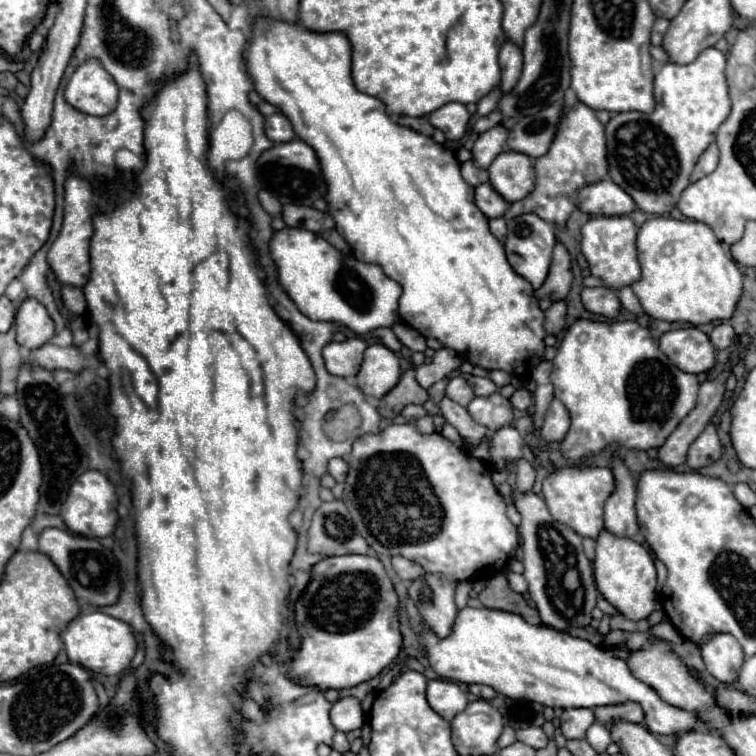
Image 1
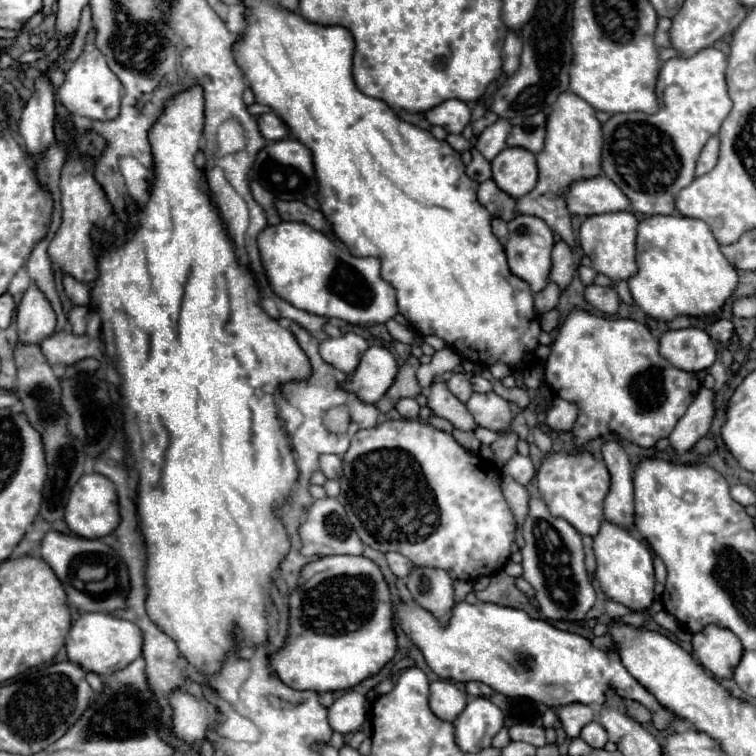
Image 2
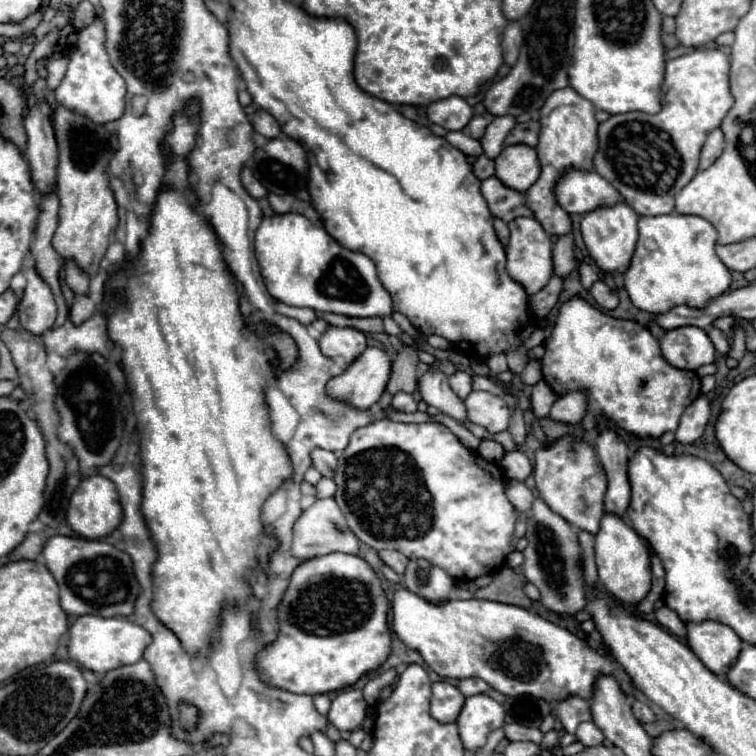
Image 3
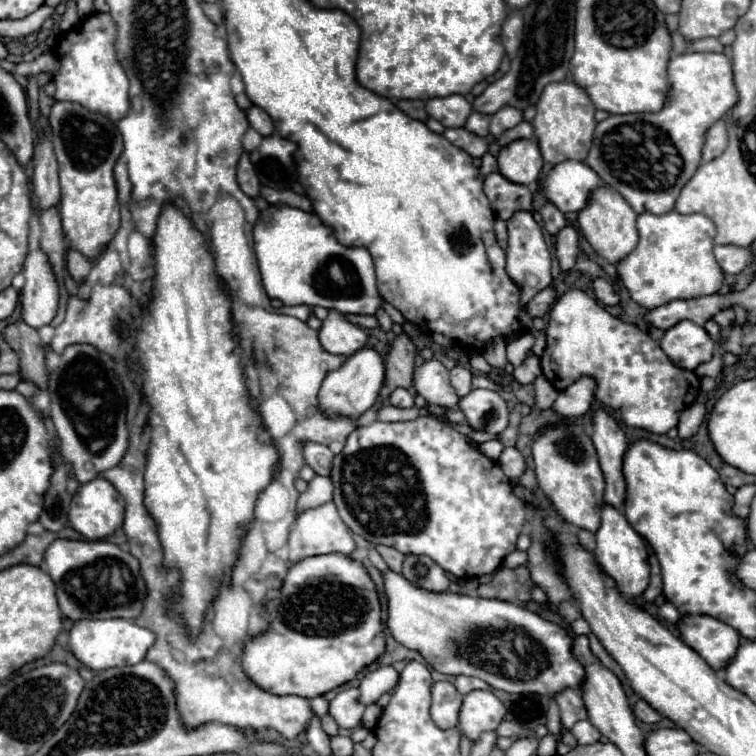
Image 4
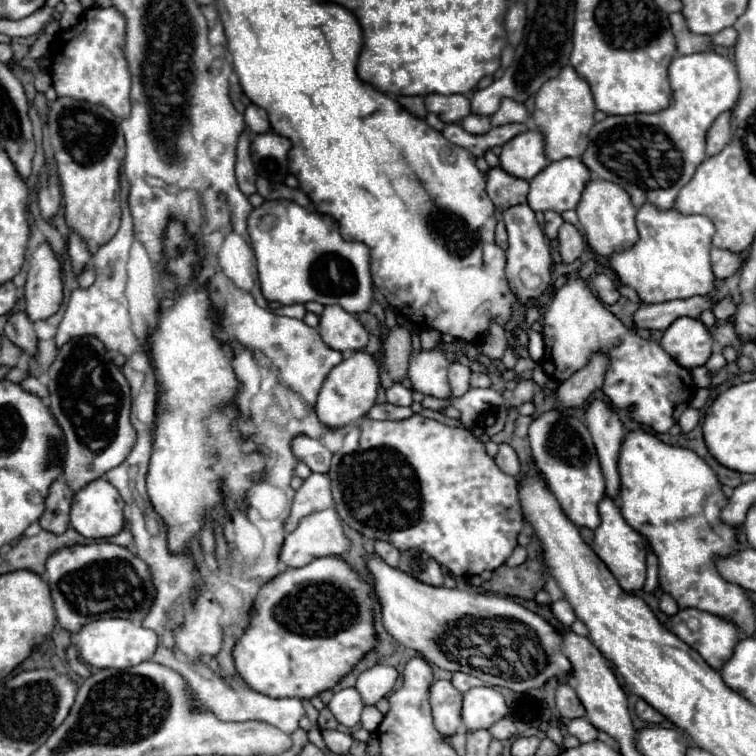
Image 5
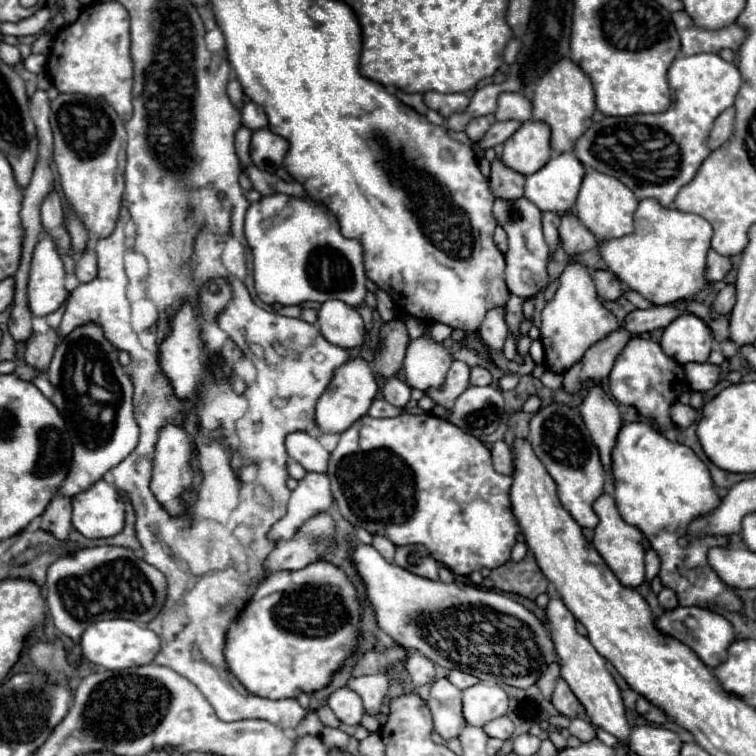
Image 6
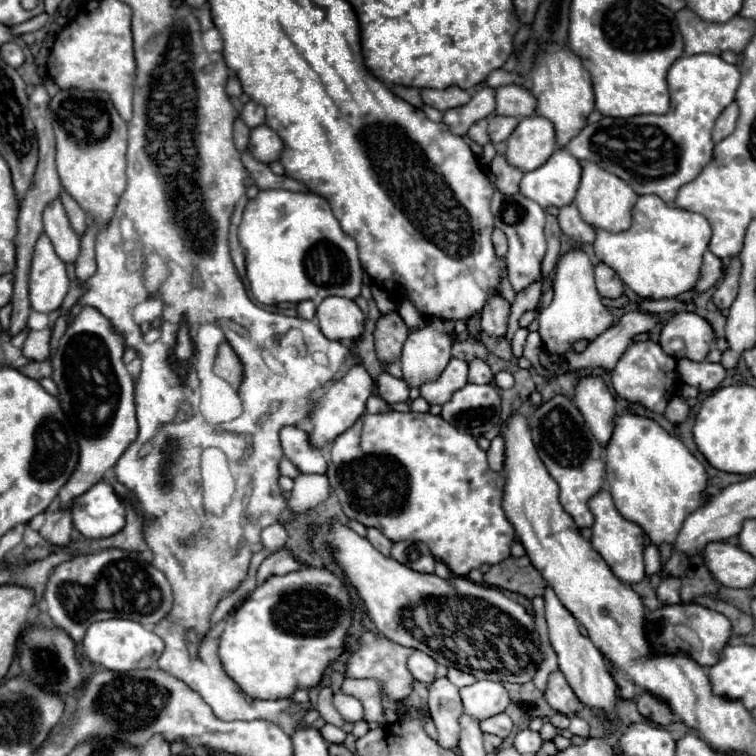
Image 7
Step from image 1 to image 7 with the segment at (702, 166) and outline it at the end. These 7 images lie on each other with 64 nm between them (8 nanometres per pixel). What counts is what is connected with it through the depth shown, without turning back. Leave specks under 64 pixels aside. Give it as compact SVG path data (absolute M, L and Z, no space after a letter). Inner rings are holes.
M732 102L716 120L716 126L714 126L714 132L712 132L714 144L722 142L722 138L726 138L726 136L730 136L734 132L736 118L738 118L738 106L736 106L736 102Z

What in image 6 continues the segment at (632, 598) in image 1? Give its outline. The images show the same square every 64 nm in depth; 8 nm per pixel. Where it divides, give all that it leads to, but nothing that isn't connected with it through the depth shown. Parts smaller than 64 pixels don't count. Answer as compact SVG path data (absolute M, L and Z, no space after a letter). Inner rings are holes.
M606 492L594 502L594 512L598 514L600 522L594 528L592 546L604 558L604 562L614 572L614 576L622 582L622 586L638 588L644 582L644 554L646 554L646 546L642 546L644 534L636 526L630 526L630 524L626 524L622 520L622 516L618 514L614 498L610 494L606 494Z

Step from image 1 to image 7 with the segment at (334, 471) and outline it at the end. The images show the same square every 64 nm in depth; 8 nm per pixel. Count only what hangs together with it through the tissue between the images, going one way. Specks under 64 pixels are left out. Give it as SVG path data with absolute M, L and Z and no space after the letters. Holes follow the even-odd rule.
M288 426L280 432L280 442L284 448L284 456L292 460L304 474L324 474L326 472L326 452L322 448L314 448L310 444L310 436L296 428Z

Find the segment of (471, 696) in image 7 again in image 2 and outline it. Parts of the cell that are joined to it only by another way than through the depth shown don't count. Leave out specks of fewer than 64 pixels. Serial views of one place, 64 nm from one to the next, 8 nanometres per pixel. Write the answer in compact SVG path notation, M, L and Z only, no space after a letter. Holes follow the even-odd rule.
M472 698L454 720L456 744L462 752L480 752L492 746L494 734L504 726L504 714L488 698Z

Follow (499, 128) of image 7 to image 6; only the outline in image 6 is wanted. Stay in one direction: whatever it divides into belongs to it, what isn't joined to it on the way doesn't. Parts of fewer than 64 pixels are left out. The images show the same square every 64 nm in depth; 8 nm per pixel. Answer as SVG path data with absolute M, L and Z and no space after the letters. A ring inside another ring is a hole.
M506 120L506 122L494 122L490 126L490 130L484 134L482 140L478 140L476 144L482 148L482 150L488 150L496 144L504 144L522 124L516 122L516 120Z

